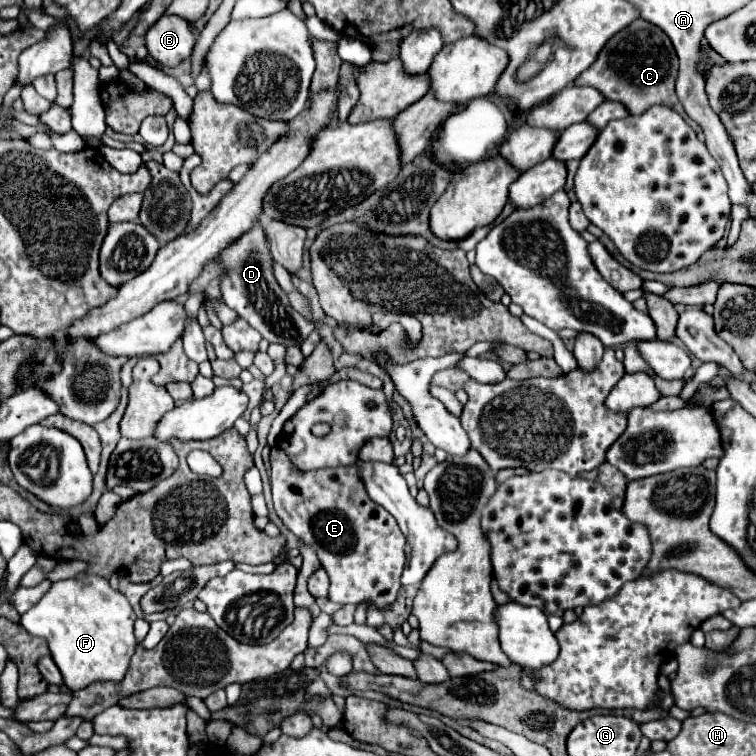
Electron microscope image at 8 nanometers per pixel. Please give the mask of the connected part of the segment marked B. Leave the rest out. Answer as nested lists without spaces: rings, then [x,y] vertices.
[[[162,15],[146,33],[148,53],[168,67],[176,67],[192,53],[194,35],[190,23],[176,15]]]

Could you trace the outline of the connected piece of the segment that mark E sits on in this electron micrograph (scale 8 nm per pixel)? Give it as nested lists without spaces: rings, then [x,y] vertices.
[[[272,447],[270,481],[276,513],[294,535],[316,549],[322,567],[328,571],[330,601],[340,605],[370,601],[384,609],[396,599],[406,563],[406,541],[394,517],[366,495],[354,465],[302,473],[282,449]]]

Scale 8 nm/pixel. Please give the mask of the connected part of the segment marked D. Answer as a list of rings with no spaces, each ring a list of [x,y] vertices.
[[[260,223],[242,235],[236,243],[232,243],[226,251],[222,251],[220,263],[226,265],[226,273],[220,285],[224,303],[242,319],[246,319],[266,341],[286,347],[300,345],[310,335],[310,331],[314,331],[314,323],[290,307],[288,295],[276,283],[272,275],[272,255],[266,247],[266,233]]]

